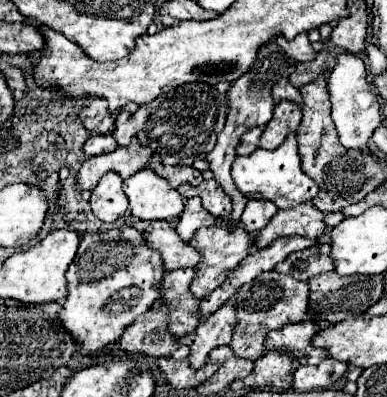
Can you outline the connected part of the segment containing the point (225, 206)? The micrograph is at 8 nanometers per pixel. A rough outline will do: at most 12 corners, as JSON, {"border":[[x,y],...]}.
{"border":[[216,179],[198,187],[184,183],[178,193],[200,197],[214,217],[226,219],[232,213],[232,199]]}

